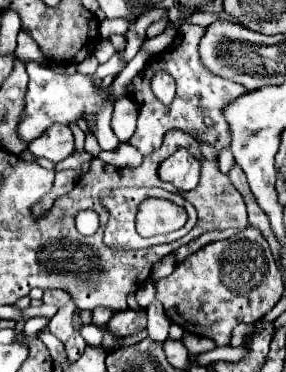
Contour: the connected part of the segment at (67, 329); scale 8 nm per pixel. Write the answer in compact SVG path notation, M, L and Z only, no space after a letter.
M71 300L66 306L59 309L59 312L51 318L49 322L49 330L59 338L59 340L67 340L73 334L73 320L74 309L76 305Z

